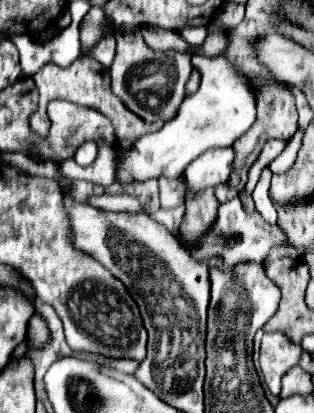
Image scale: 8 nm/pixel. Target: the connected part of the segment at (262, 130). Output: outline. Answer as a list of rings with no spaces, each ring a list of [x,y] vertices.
[[[252,80],[250,82],[252,86],[252,92],[254,92],[254,98],[256,98],[256,108],[258,108],[258,118],[254,122],[254,126],[250,126],[248,132],[244,132],[236,142],[234,142],[234,152],[236,152],[236,158],[234,158],[234,168],[232,168],[232,174],[226,182],[226,186],[234,186],[238,190],[244,188],[246,184],[246,176],[248,176],[248,170],[250,166],[258,160],[264,144],[268,140],[290,140],[294,136],[294,132],[298,130],[298,112],[296,112],[296,102],[294,102],[294,94],[292,90],[288,88],[288,84],[282,84],[282,82],[276,82],[276,80]]]

